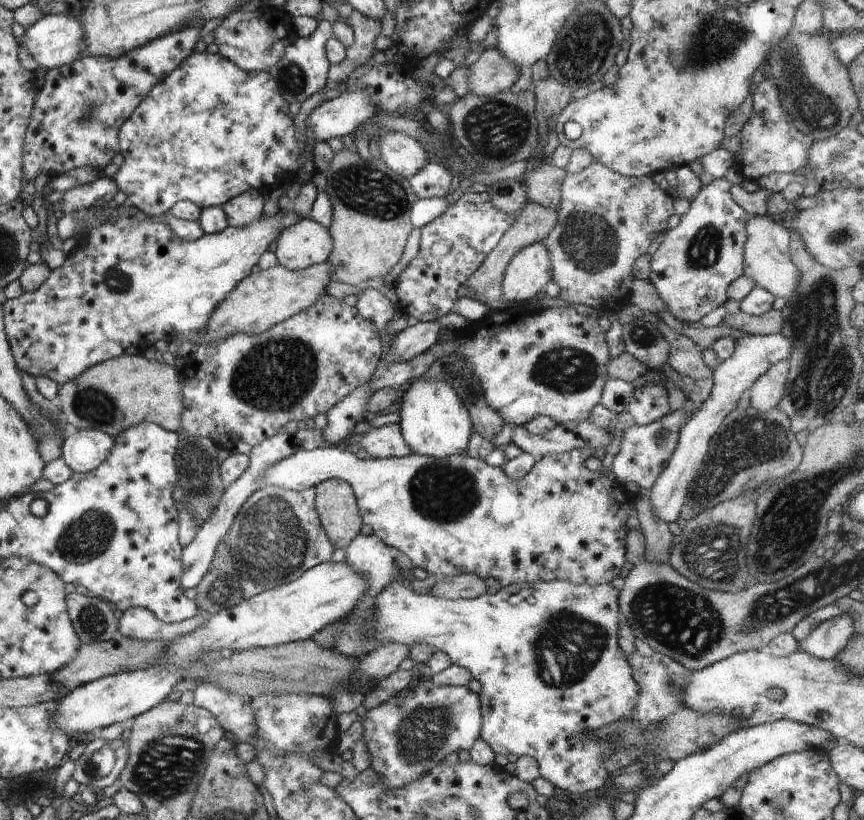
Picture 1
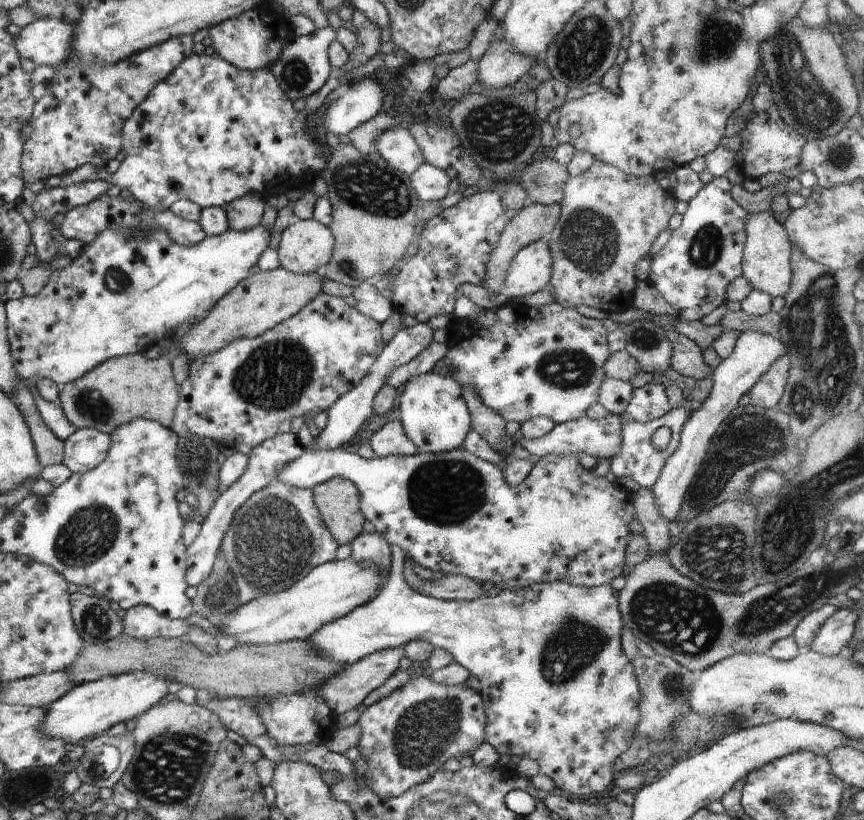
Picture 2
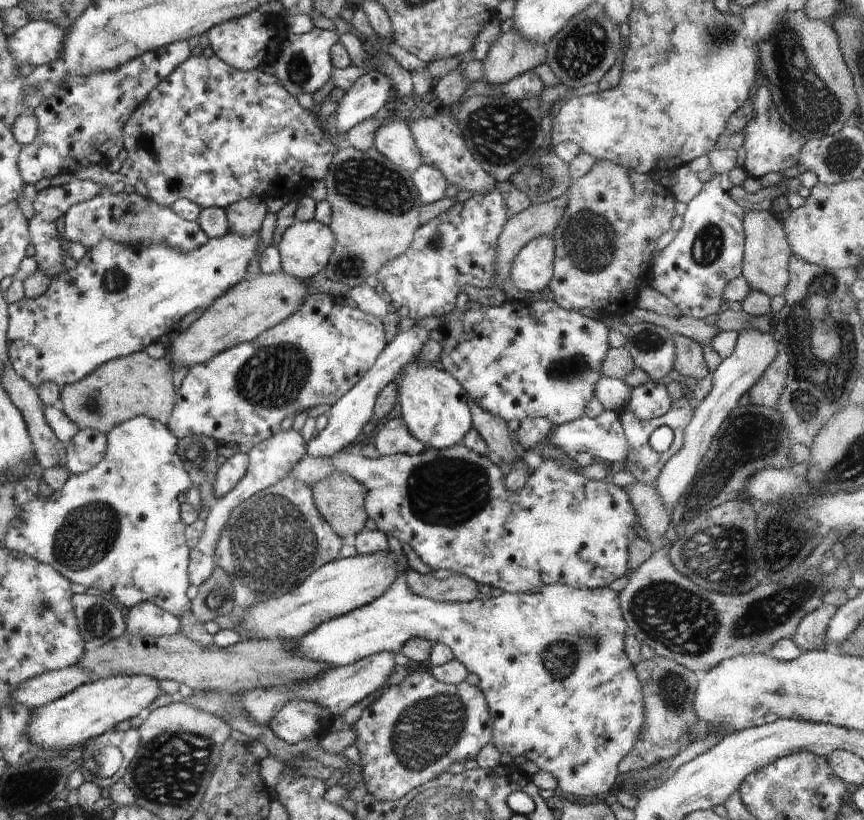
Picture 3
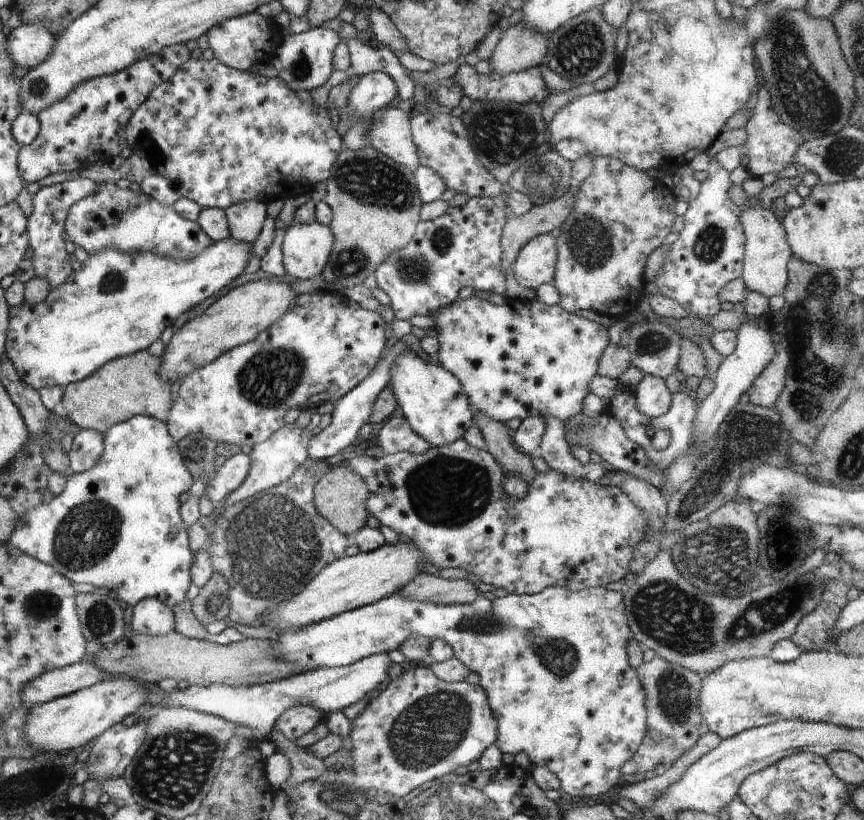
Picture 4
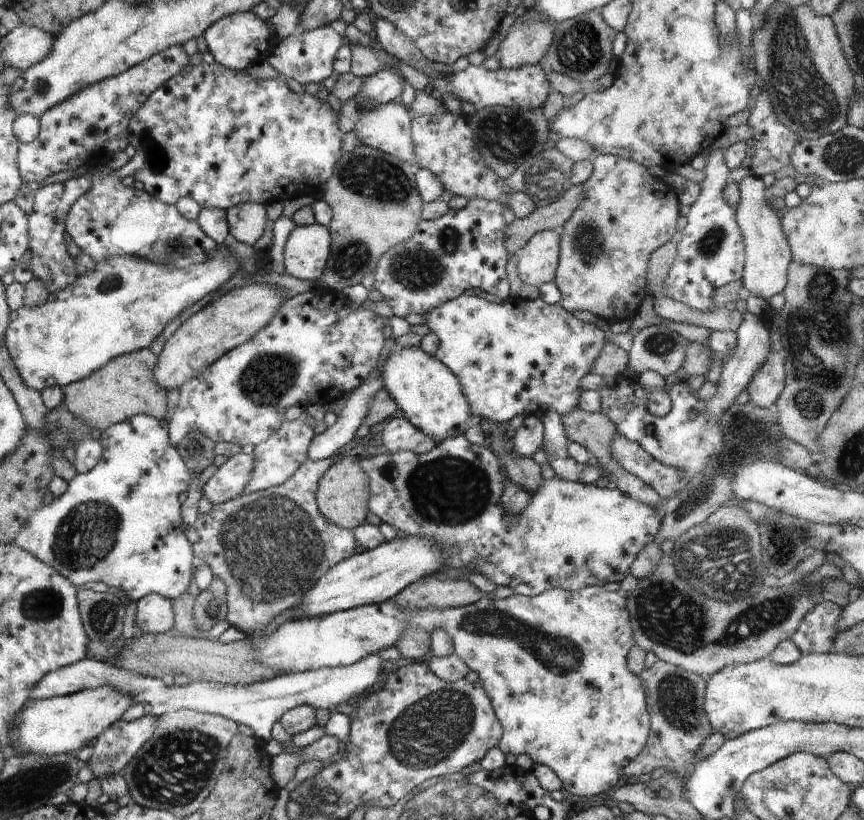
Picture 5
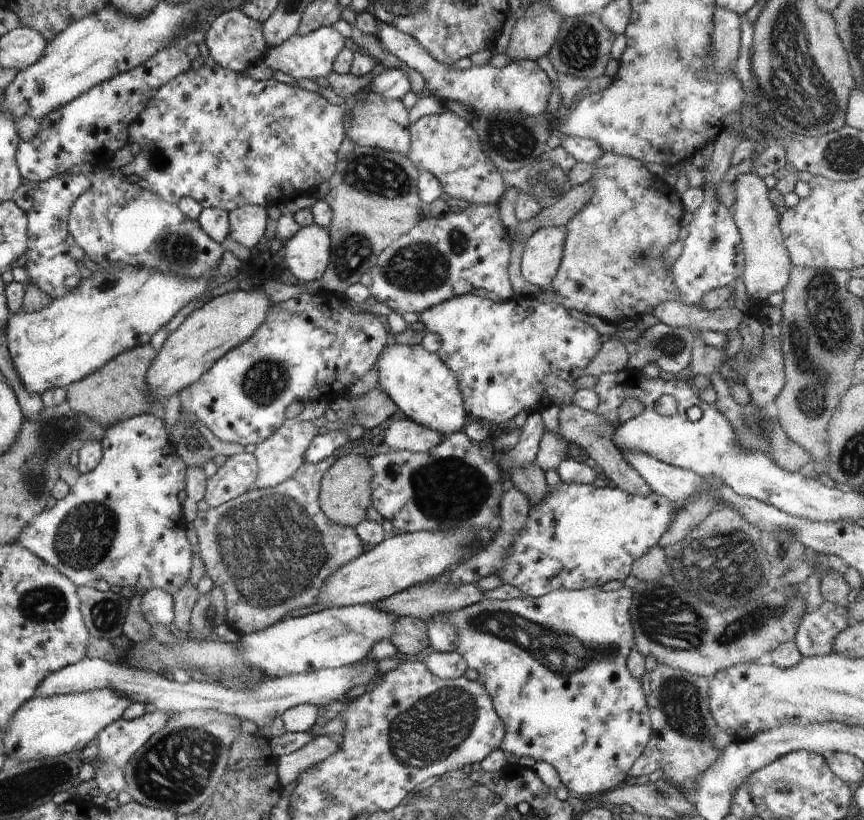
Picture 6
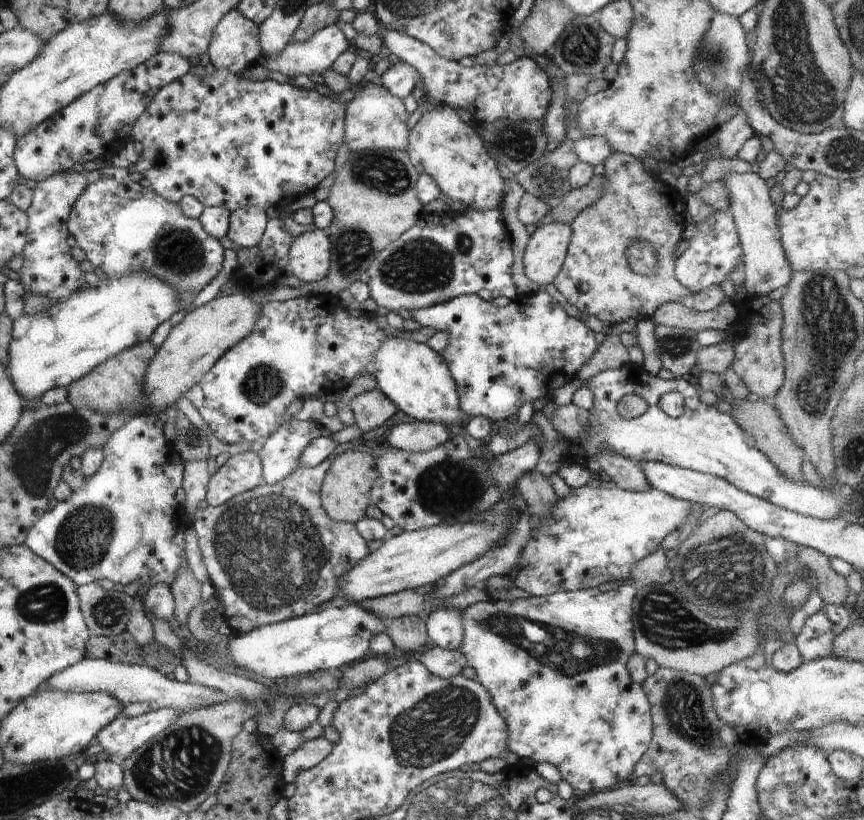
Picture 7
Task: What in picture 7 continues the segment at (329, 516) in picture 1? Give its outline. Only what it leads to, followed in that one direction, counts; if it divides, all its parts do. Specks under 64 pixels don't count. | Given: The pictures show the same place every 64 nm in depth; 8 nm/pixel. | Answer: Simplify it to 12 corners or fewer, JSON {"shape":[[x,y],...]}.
{"shape":[[364,451],[335,457],[321,484],[330,518],[356,523],[378,476]]}

